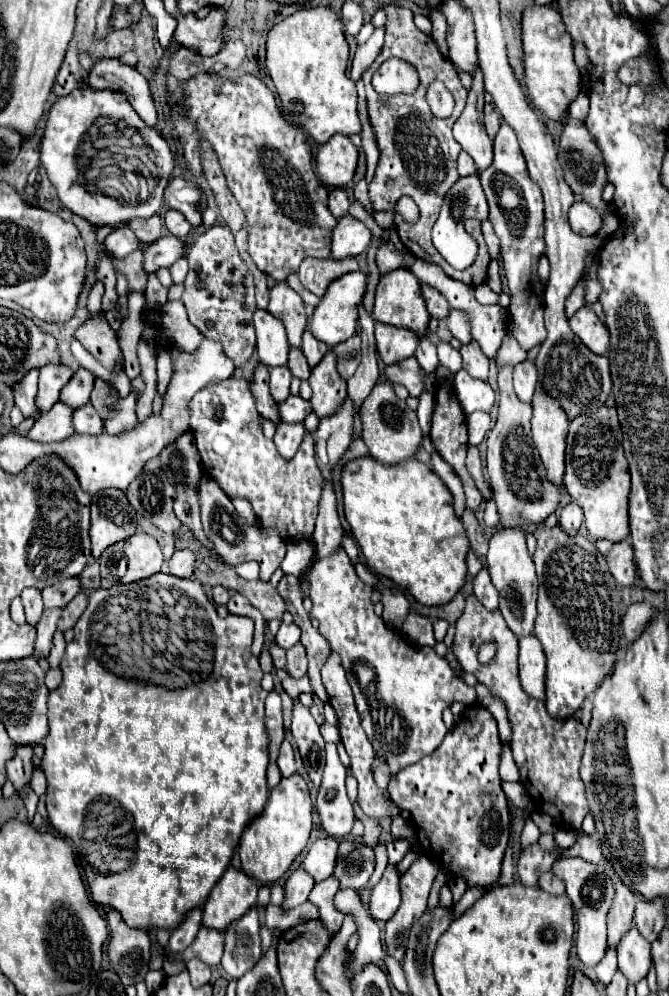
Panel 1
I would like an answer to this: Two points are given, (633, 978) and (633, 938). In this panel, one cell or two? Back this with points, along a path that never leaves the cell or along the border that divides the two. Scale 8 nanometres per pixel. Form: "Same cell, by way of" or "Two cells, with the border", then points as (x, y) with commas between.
Same cell, by way of (623, 954)

